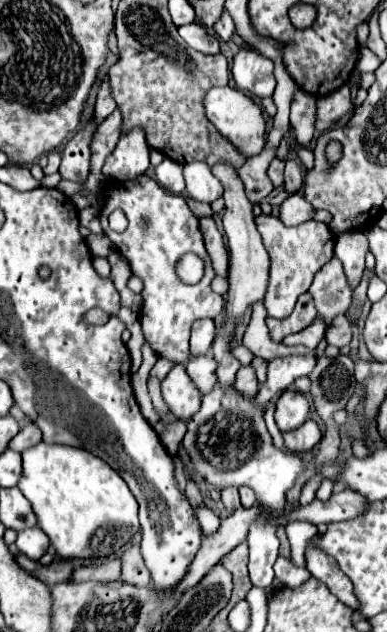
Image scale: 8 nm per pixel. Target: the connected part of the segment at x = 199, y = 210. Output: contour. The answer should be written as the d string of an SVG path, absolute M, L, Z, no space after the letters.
M186 197L187 204L191 211L197 216L198 219L204 216L213 215L213 211L209 204L202 203L191 199L190 197Z

